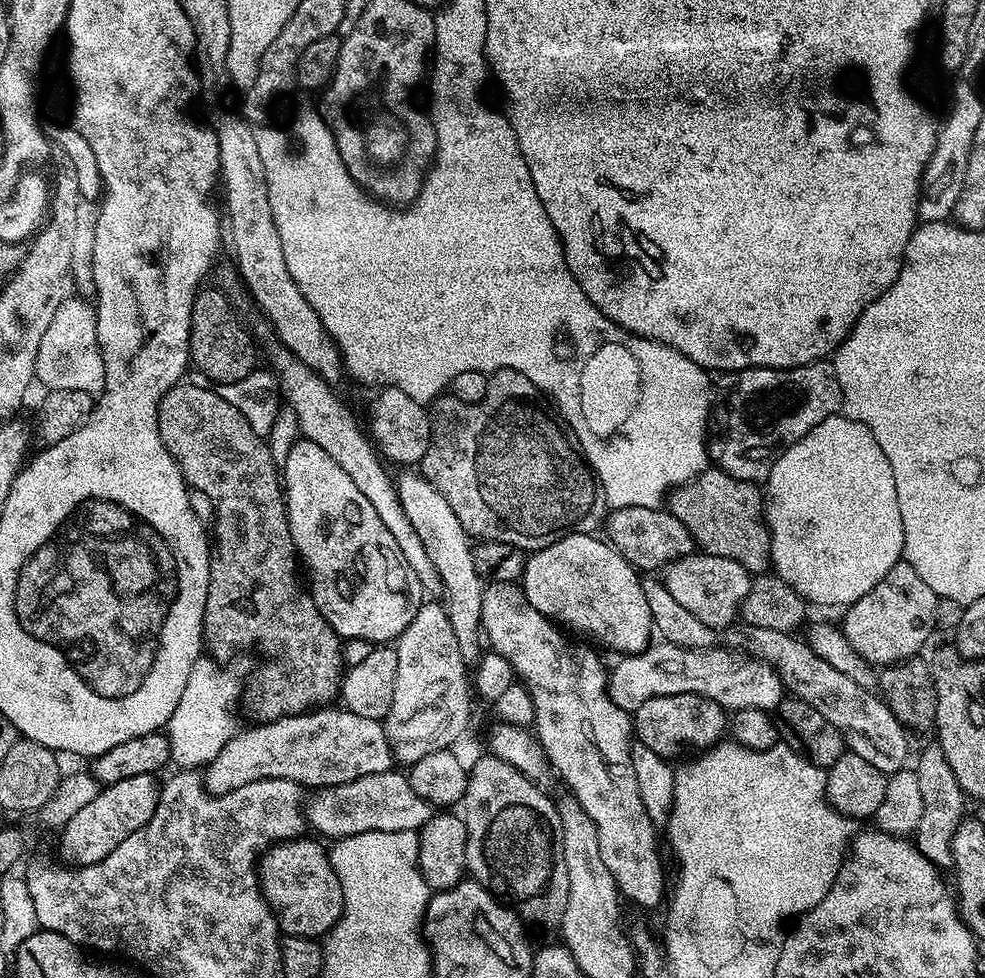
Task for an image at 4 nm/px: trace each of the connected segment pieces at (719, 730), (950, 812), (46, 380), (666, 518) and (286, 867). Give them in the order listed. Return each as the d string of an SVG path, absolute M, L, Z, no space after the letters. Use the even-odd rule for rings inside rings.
M666 694L662 698L650 698L650 702L642 702L634 713L634 736L643 747L654 750L654 754L665 758L673 758L679 752L684 752L687 748L696 748L695 750L707 750L717 743L725 735L726 709L718 706L710 698L702 698L698 694Z
M932 746L921 754L920 761L914 764L914 771L918 774L918 787L922 790L922 822L916 827L914 842L933 864L951 865L952 839L966 816L964 813L966 793L960 788L946 754L938 746Z
M65 297L55 311L54 319L39 343L38 358L35 359L36 380L43 383L49 391L84 390L93 396L99 395L105 386L105 363L102 362L101 350L97 346L96 309L88 303L74 298Z
M626 506L625 508L612 508L606 516L606 529L608 528L607 539L616 551L621 552L628 559L629 564L637 570L643 568L661 569L672 560L677 560L683 556L693 555L694 541L690 530L678 518L674 518L672 513L663 507L647 508L646 506Z
M308 839L282 840L271 845L259 857L258 879L261 892L288 936L323 938L345 915L344 891L342 882L338 882L329 849L323 848L319 839Z

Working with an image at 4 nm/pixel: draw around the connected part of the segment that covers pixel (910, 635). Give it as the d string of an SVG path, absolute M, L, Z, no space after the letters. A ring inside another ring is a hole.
M907 562L895 564L874 590L843 609L843 634L861 658L875 666L913 659L919 653L916 651L931 638L932 631L937 631L937 599L934 590L922 582L922 574L918 574L914 566Z

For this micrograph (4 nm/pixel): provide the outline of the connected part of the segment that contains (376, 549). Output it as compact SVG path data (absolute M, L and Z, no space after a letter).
M298 438L290 446L282 462L282 483L296 554L306 569L306 580L314 602L328 625L345 641L373 640L371 643L376 646L395 641L406 626L414 622L414 614L418 614L426 602L426 593L422 582L418 582L418 574L414 574L414 566L410 566L406 554L398 550L398 542L394 542L394 534L386 530L386 522L382 522L378 510L374 510L366 494L354 486L350 474L346 474L346 470L342 470L326 450L322 450L322 446L307 438Z

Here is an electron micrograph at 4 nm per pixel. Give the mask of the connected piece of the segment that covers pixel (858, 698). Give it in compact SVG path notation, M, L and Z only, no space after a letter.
M751 626L743 630L744 640L752 651L749 653L774 668L785 689L795 699L810 702L810 706L822 710L822 715L844 734L847 751L866 758L866 762L878 766L878 770L885 774L899 772L909 763L909 733L877 693L858 686L854 678L823 661L809 643L799 640L799 635Z

